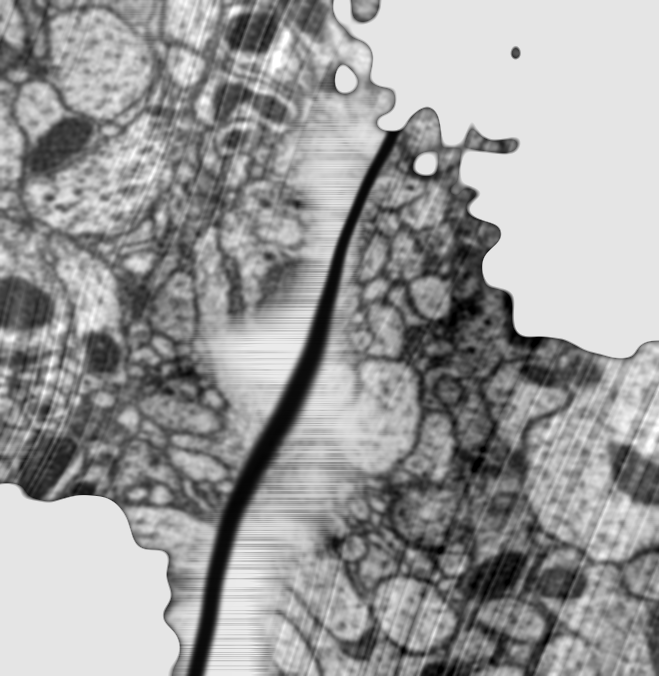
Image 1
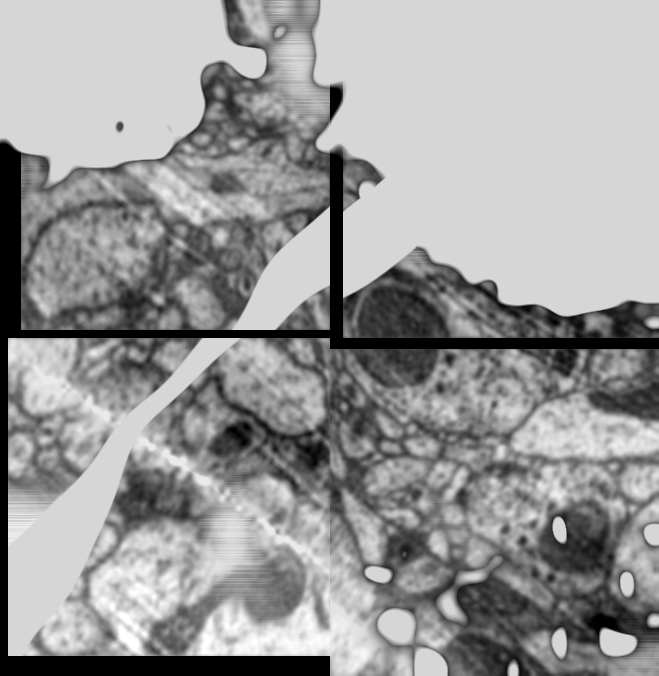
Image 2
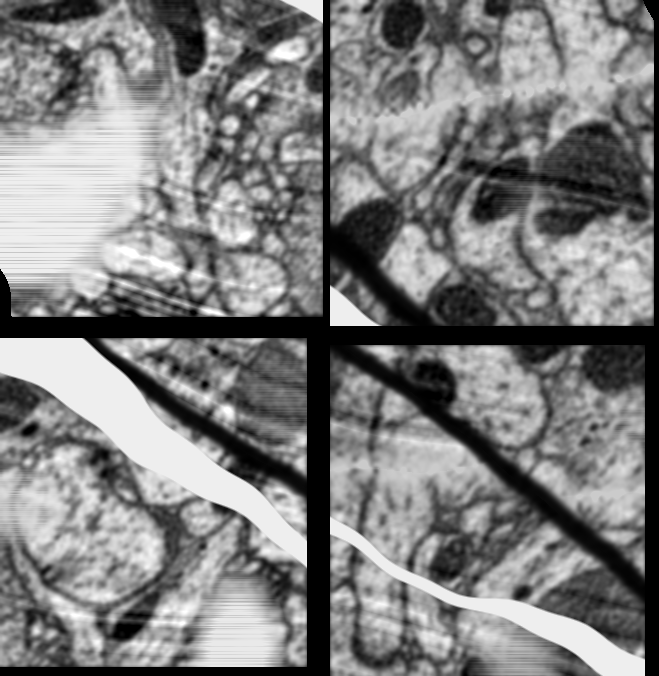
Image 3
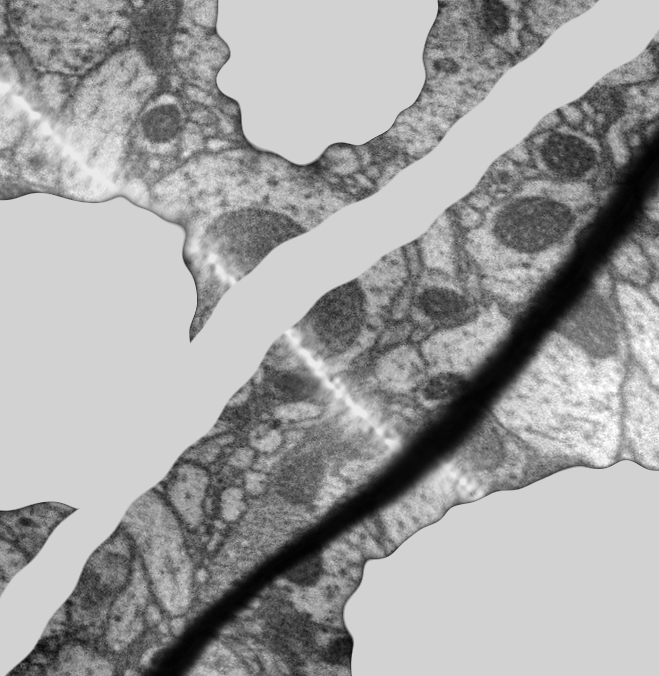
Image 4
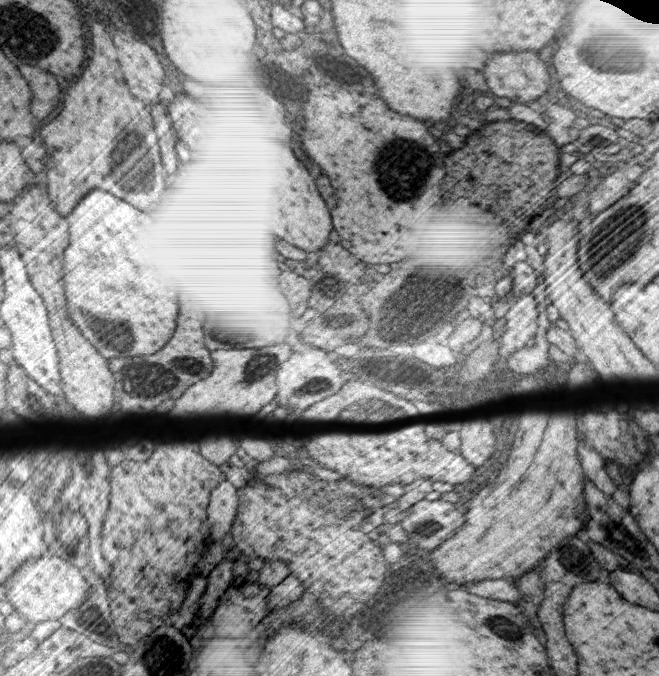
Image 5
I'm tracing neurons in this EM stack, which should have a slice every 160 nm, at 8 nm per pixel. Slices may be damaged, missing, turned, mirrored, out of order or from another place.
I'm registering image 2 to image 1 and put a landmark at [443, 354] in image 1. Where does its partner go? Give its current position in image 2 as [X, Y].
[303, 449]

